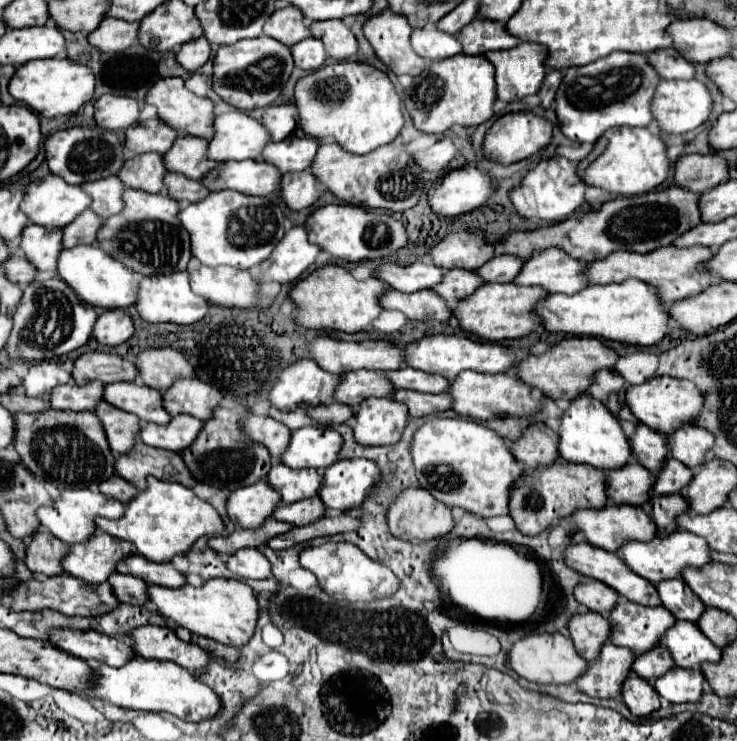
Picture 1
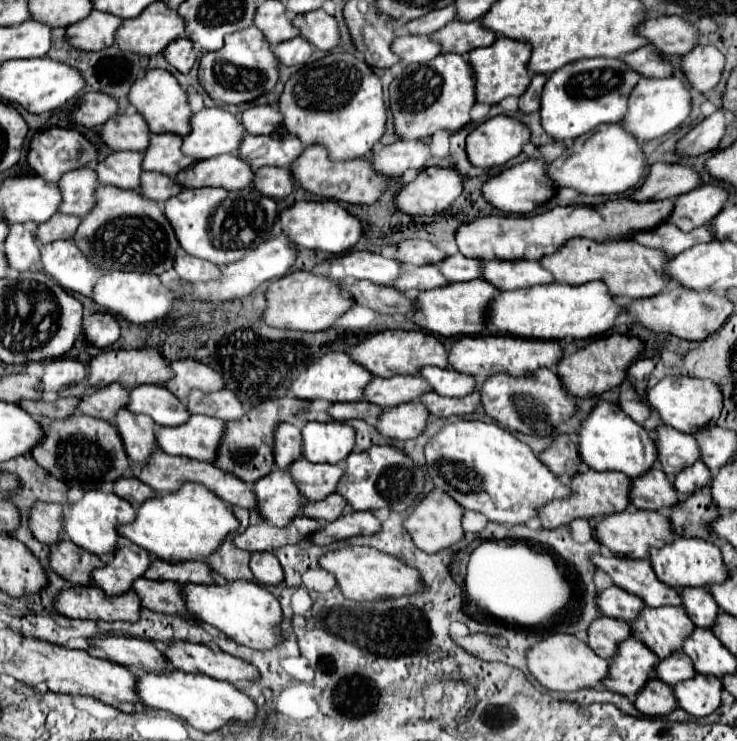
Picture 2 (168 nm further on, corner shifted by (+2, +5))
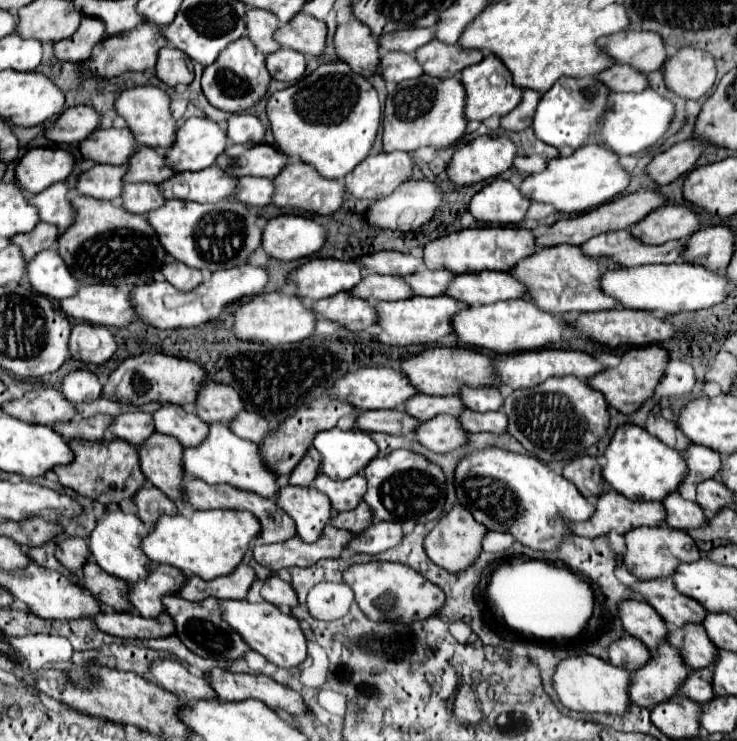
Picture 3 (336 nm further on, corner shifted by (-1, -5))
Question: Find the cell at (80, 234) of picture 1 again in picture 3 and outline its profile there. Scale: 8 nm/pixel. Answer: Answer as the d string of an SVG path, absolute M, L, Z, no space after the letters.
M39 222L31 232L27 234L17 234L11 238L13 244L17 244L25 256L25 260L33 260L39 252L55 248L55 240L59 240L59 228Z

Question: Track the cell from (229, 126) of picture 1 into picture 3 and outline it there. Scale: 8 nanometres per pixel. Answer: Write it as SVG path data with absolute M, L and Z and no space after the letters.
M189 118L177 130L177 140L167 154L167 164L175 172L203 170L203 168L209 168L211 164L215 164L215 160L221 156L221 152L227 150L229 144L231 144L231 140L227 140L225 126L221 126L209 118Z

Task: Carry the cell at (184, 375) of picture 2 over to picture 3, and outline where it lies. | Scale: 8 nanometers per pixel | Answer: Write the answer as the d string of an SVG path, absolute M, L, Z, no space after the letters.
M203 382L197 390L197 400L193 404L195 414L207 424L213 422L229 422L237 412L243 410L243 402L239 394L221 382Z

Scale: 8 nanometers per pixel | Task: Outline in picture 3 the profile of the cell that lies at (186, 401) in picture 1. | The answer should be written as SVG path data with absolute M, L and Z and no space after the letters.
M245 410L239 412L227 426L231 426L231 432L251 442L261 442L263 436L271 430L265 418L261 418L255 412L245 412Z

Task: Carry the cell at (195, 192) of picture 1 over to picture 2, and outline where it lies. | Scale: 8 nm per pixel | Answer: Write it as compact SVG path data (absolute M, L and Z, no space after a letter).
M142 172L140 174L140 194L154 202L166 202L168 198L176 196L182 188L176 184L174 178L160 174L160 172Z

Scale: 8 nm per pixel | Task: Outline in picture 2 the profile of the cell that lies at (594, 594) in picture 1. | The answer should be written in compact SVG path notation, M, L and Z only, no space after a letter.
M610 586L604 592L600 592L596 602L604 616L618 618L624 622L634 622L634 618L644 610L644 602L640 598L618 586Z

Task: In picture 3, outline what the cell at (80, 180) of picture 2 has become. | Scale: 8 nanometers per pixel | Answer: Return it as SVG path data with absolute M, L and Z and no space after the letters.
M57 182L41 194L31 196L29 202L39 208L39 218L43 222L55 224L61 230L67 230L75 220L75 210L69 200L69 186L65 182Z

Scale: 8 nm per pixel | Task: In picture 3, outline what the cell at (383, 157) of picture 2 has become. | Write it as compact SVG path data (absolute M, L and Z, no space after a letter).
M407 152L371 154L345 176L347 194L367 200L389 196L399 184L411 180L413 166L415 162Z

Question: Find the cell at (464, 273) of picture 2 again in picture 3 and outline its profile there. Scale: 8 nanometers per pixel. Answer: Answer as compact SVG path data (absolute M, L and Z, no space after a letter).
M421 268L415 274L405 276L403 280L409 282L419 296L439 296L449 288L453 278L455 278L455 272L447 268L437 268L437 270Z

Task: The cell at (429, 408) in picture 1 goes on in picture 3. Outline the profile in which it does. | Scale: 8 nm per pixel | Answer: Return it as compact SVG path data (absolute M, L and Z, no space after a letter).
M465 410L457 418L465 432L493 432L503 434L507 428L507 416L503 410L497 412L473 412Z

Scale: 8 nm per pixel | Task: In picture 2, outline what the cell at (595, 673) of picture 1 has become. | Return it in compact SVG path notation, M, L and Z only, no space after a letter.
M630 636L624 644L620 644L618 658L610 662L610 674L604 680L604 686L622 696L636 696L650 676L654 674L660 658L644 646L638 638Z

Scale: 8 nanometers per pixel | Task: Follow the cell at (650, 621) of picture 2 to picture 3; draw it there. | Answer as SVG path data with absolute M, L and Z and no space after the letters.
M683 624L681 628L671 628L667 632L667 644L679 650L687 670L711 666L717 654L715 644L711 644L701 624Z

